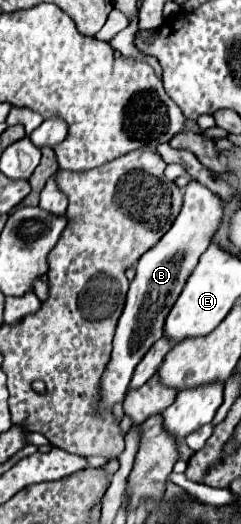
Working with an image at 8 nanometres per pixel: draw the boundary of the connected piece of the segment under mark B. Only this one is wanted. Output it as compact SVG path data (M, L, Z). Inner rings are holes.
M191 182L185 188L183 208L173 222L171 230L155 244L149 252L145 252L137 262L137 274L131 282L125 310L119 318L117 332L113 338L113 356L101 380L101 408L111 408L117 402L123 402L125 392L129 388L129 380L133 376L133 368L141 362L145 352L163 336L165 316L173 308L177 296L181 294L187 278L195 270L201 254L211 244L211 238L219 230L223 220L223 202L209 188L199 182Z

